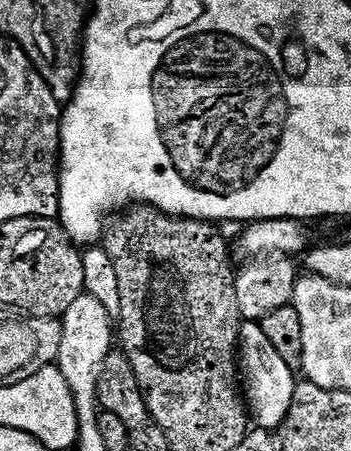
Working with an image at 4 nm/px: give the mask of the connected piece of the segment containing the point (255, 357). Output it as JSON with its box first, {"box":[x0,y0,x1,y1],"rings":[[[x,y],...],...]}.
{"box":[238,323,296,430],"rings":[[[243,323],[242,333],[238,336],[238,354],[240,380],[244,385],[244,400],[253,423],[267,430],[281,429],[294,401],[296,374],[288,370],[284,358],[280,358],[280,353],[265,336],[261,323]]]}

